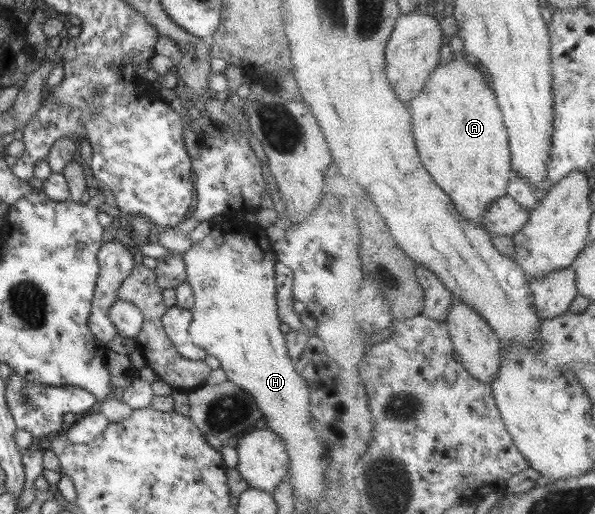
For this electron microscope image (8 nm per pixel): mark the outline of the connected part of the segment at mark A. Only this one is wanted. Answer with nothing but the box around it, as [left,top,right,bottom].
[410,53,514,223]

